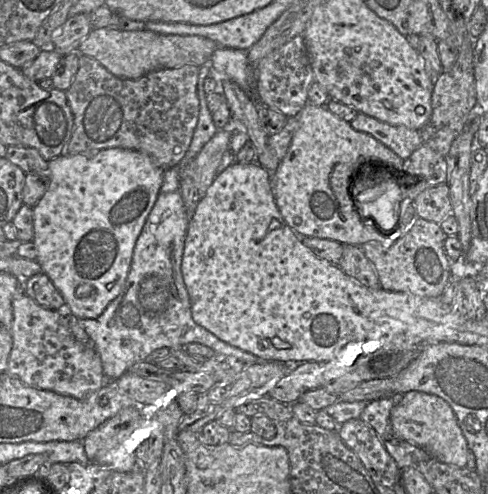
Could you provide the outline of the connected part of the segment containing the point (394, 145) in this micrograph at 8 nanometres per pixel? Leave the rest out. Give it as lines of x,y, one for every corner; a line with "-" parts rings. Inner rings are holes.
358,113
350,124
353,129
373,136
402,160
408,159
423,144
420,131
391,125
363,113

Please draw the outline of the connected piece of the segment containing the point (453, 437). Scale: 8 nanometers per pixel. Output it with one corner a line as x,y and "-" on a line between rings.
418,390
407,391
401,401
391,408
390,422
399,437
423,448
438,460
459,467
466,466
469,450
467,441
454,411
440,396

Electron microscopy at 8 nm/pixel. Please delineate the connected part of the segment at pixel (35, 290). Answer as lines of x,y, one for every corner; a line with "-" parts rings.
36,274
21,283
21,286
40,306
55,311
62,317
73,316
64,298
46,274

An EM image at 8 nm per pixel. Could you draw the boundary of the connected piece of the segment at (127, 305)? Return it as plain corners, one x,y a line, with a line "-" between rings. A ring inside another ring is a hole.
209,64
199,67
198,70
198,123
190,146
179,165
163,172
161,191
136,241
123,289
98,319
79,320
79,324
95,344
107,384
119,380
135,364
149,361
155,350
180,349
189,343
203,344
213,349
218,356
232,356
248,365
265,362
219,339
194,321
190,296
182,274
182,259
190,218
179,191
179,169
193,160
218,131
207,107
207,94
203,86
212,70

